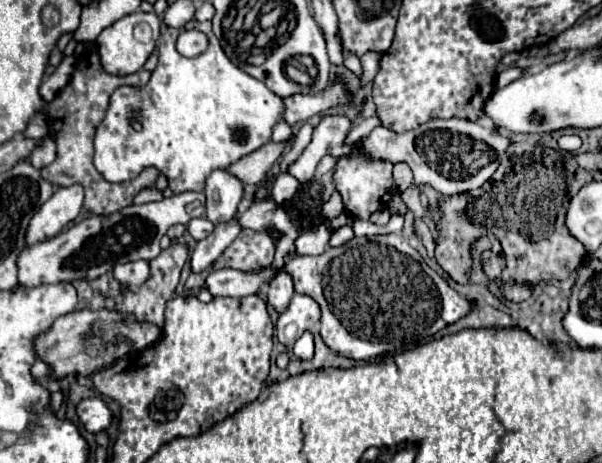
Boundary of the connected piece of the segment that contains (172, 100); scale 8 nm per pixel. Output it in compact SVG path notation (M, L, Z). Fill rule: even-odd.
M189 21L189 29L199 29L209 37L209 47L199 57L183 57L175 51L175 41L183 29L169 27L157 47L159 47L159 63L151 71L149 85L143 89L119 87L111 95L111 103L103 123L97 127L95 135L95 167L109 183L123 183L137 177L147 167L157 167L169 179L169 187L173 193L185 191L203 191L205 179L215 169L227 169L231 163L241 159L243 155L259 149L263 143L271 139L271 129L283 115L283 101L275 93L271 93L261 81L241 71L237 65L229 61L225 51L221 49L217 37L213 35L211 21ZM137 115L141 121L141 131L135 131L129 125L129 117Z

